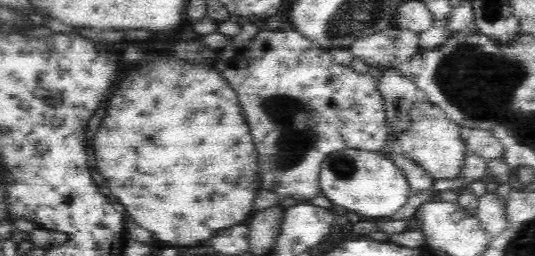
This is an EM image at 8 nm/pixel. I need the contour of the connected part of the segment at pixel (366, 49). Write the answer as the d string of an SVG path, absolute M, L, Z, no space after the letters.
M386 27L359 38L349 47L368 66L398 67L419 50L420 33L408 29Z

